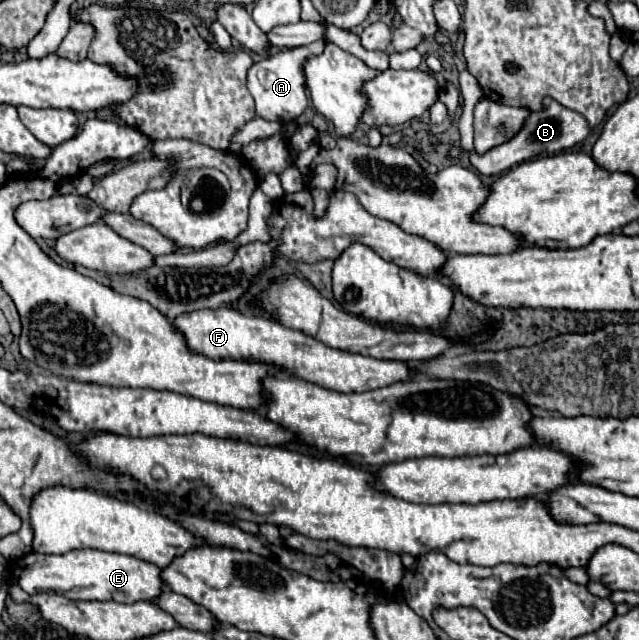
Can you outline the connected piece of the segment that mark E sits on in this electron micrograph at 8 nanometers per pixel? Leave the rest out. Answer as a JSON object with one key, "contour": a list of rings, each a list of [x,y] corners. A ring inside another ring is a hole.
{"contour":[[[74,549],[62,555],[40,555],[28,553],[16,559],[18,579],[16,583],[30,595],[40,591],[70,591],[80,587],[84,597],[98,601],[116,601],[116,603],[136,603],[136,601],[154,601],[162,593],[160,567],[120,553],[106,553],[100,549]]]}

